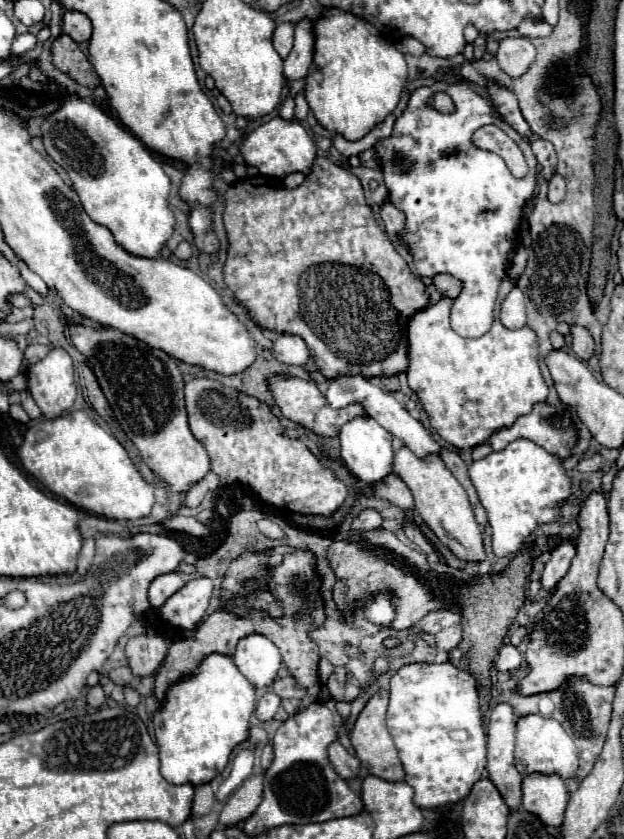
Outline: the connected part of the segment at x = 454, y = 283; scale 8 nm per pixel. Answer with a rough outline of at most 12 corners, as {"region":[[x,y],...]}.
{"region":[[450,274],[434,276],[444,296],[456,298],[462,282]]}

